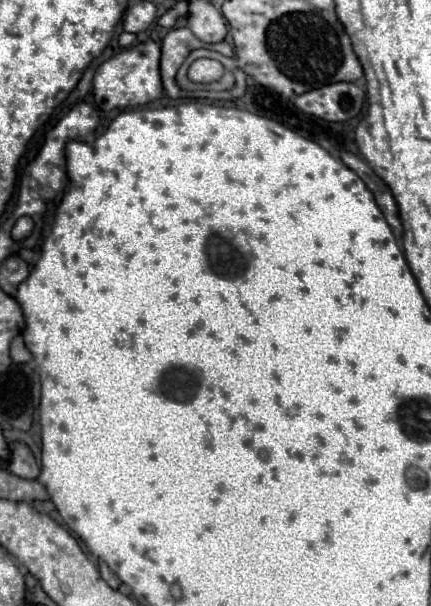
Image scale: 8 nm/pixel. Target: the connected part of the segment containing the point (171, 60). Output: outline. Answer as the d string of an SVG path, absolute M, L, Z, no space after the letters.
M189 28L171 30L161 42L161 80L167 96L173 100L185 96L185 92L181 92L179 86L175 84L175 72L187 58L187 52L195 48L211 48L211 50L223 52L225 56L233 56L233 48L225 40L217 44L205 44Z

